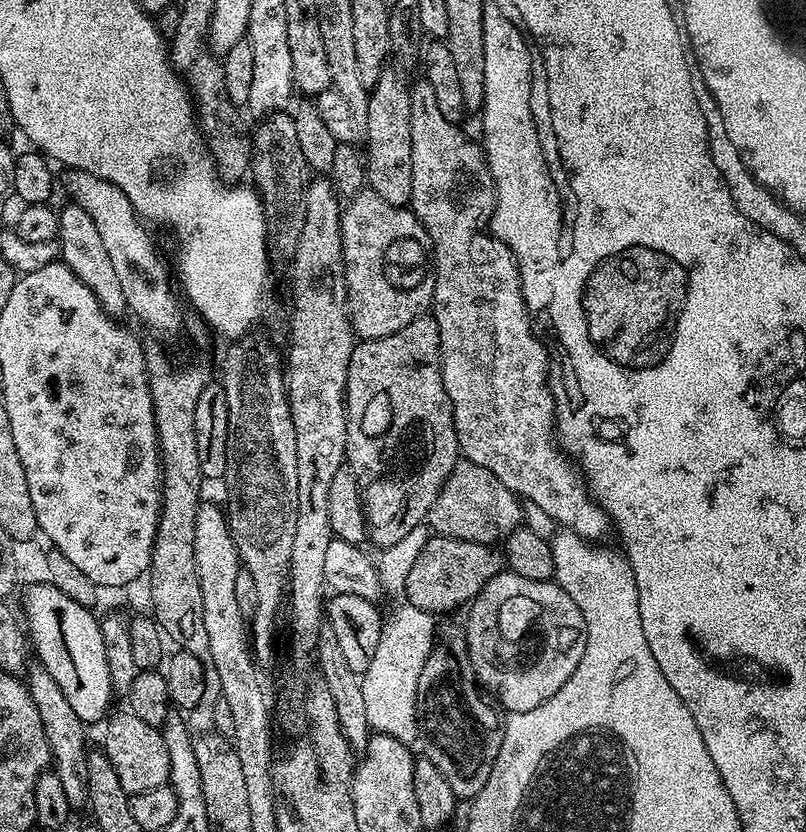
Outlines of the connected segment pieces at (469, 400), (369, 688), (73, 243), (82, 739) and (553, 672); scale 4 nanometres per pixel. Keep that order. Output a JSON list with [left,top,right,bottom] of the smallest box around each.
[[410,78,610,542],[360,604,436,745],[58,202,128,318],[26,662,88,809],[463,571,586,713]]

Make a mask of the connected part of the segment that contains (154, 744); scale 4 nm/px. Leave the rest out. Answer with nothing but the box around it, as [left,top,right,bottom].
[102,710,170,797]

